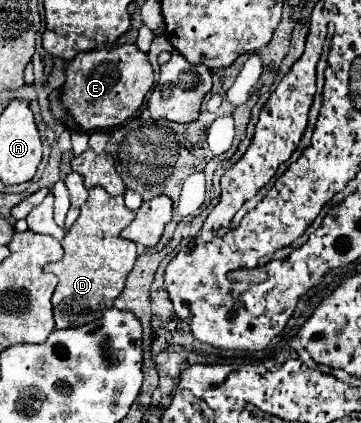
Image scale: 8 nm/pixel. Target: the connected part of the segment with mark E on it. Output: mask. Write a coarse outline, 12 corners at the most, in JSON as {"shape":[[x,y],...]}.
{"shape":[[134,44],[78,54],[62,104],[86,132],[128,120],[154,86]]}

